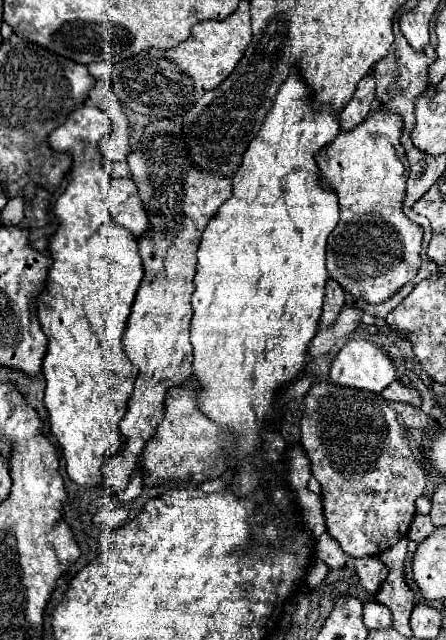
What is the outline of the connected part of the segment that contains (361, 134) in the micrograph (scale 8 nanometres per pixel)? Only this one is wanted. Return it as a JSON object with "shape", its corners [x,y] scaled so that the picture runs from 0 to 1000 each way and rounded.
{"shape":[[[845,172],[832,175],[791,203],[765,203],[760,213],[724,231],[729,241],[706,244],[720,278],[729,278],[756,300],[765,331],[765,341],[733,375],[733,425],[769,447],[769,453],[787,456],[796,469],[818,469],[832,475],[868,469],[904,444],[926,438],[944,409],[948,356],[922,347],[904,331],[908,284],[917,278],[917,266],[908,253],[908,231],[899,228],[899,203],[904,188],[890,178]]]}

